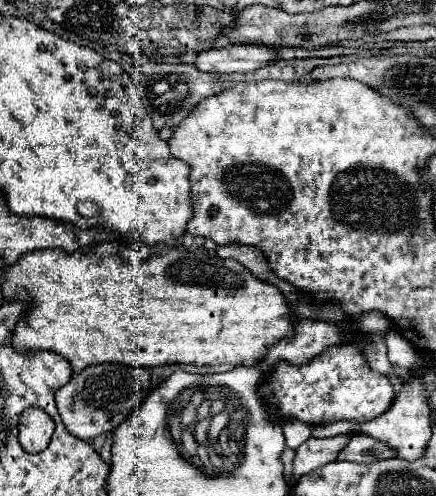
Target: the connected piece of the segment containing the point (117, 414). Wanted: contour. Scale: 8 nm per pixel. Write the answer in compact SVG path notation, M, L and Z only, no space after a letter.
M101 363L73 373L71 381L57 391L57 409L67 427L67 431L83 441L93 441L93 437L113 431L151 389L151 373L145 367L121 365L121 363Z

